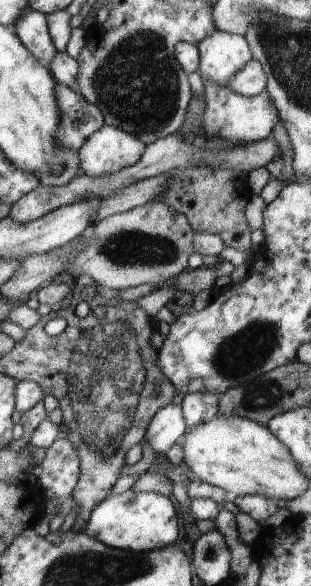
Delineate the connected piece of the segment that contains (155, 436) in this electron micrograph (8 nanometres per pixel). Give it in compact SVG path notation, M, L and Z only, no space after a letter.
M169 403L157 411L145 434L145 442L155 452L157 458L166 455L167 451L186 433L182 406Z

